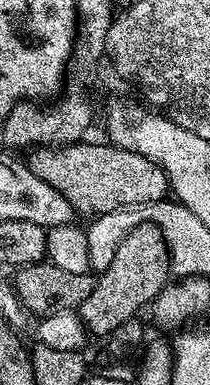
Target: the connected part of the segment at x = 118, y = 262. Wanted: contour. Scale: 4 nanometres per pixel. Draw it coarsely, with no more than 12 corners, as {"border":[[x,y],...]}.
{"border":[[160,227],[132,228],[76,310],[106,339],[168,284]]}

